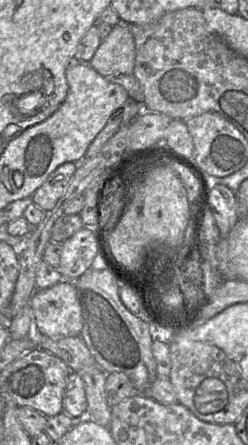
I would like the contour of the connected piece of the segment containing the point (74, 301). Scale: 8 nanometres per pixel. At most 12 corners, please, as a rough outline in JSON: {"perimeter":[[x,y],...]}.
{"perimeter":[[72,281],[36,289],[38,335],[80,336],[82,308]]}

